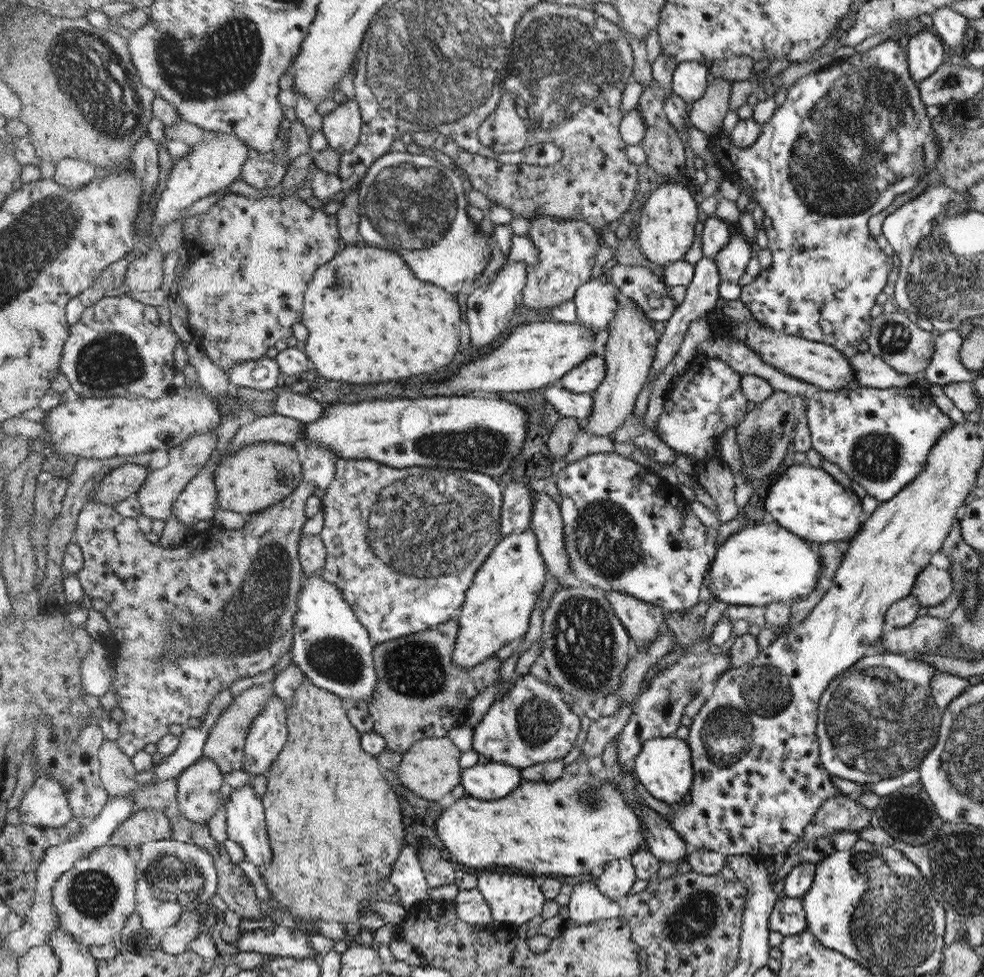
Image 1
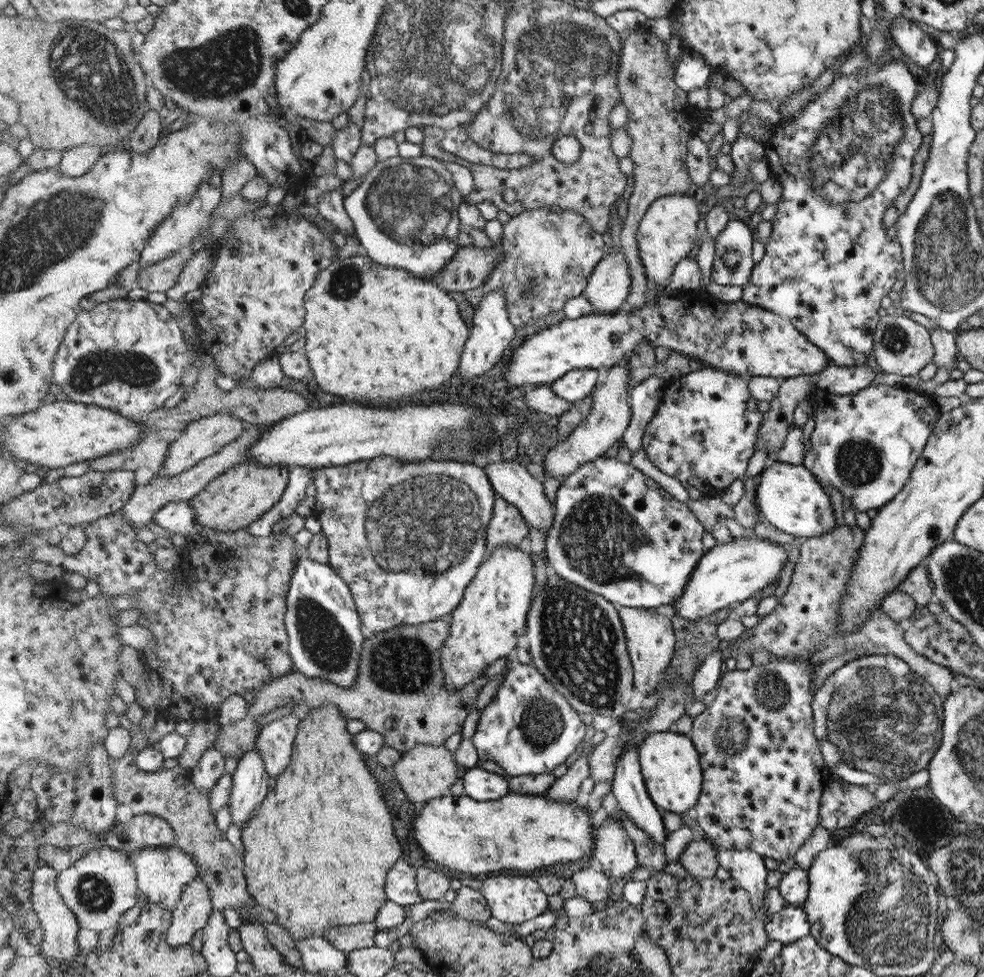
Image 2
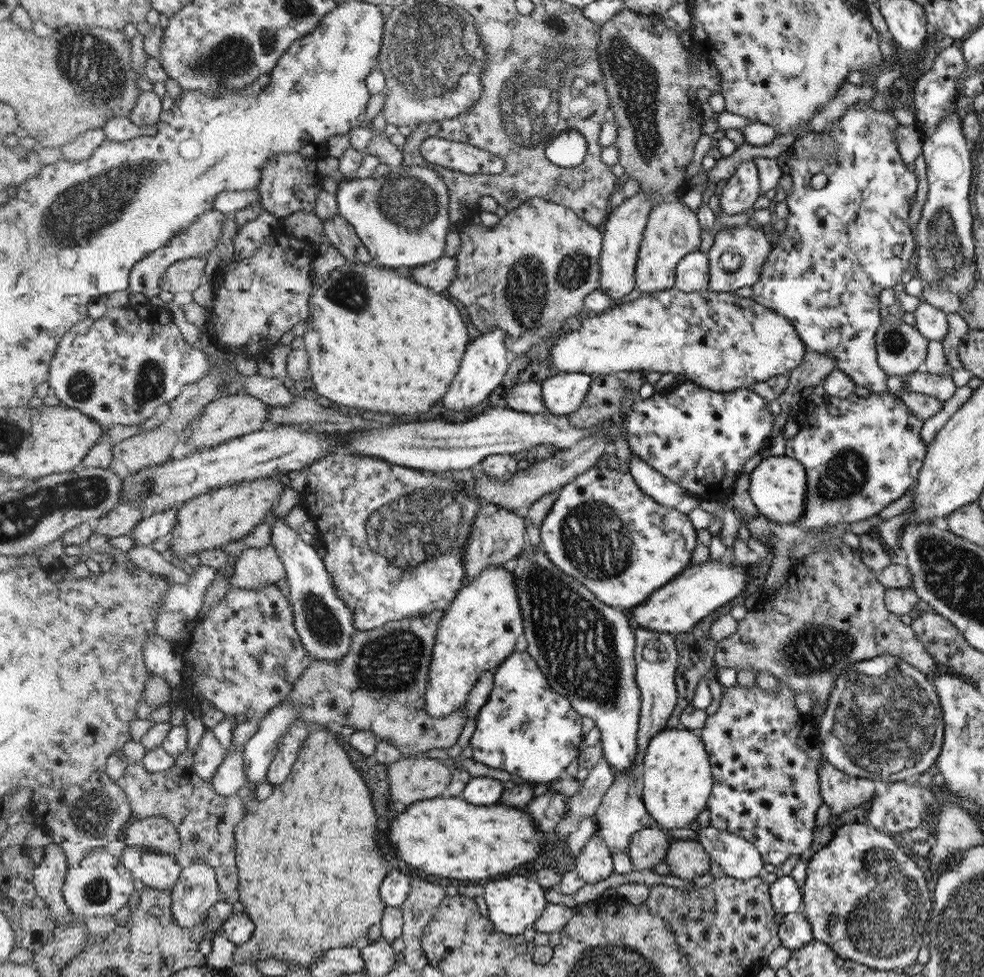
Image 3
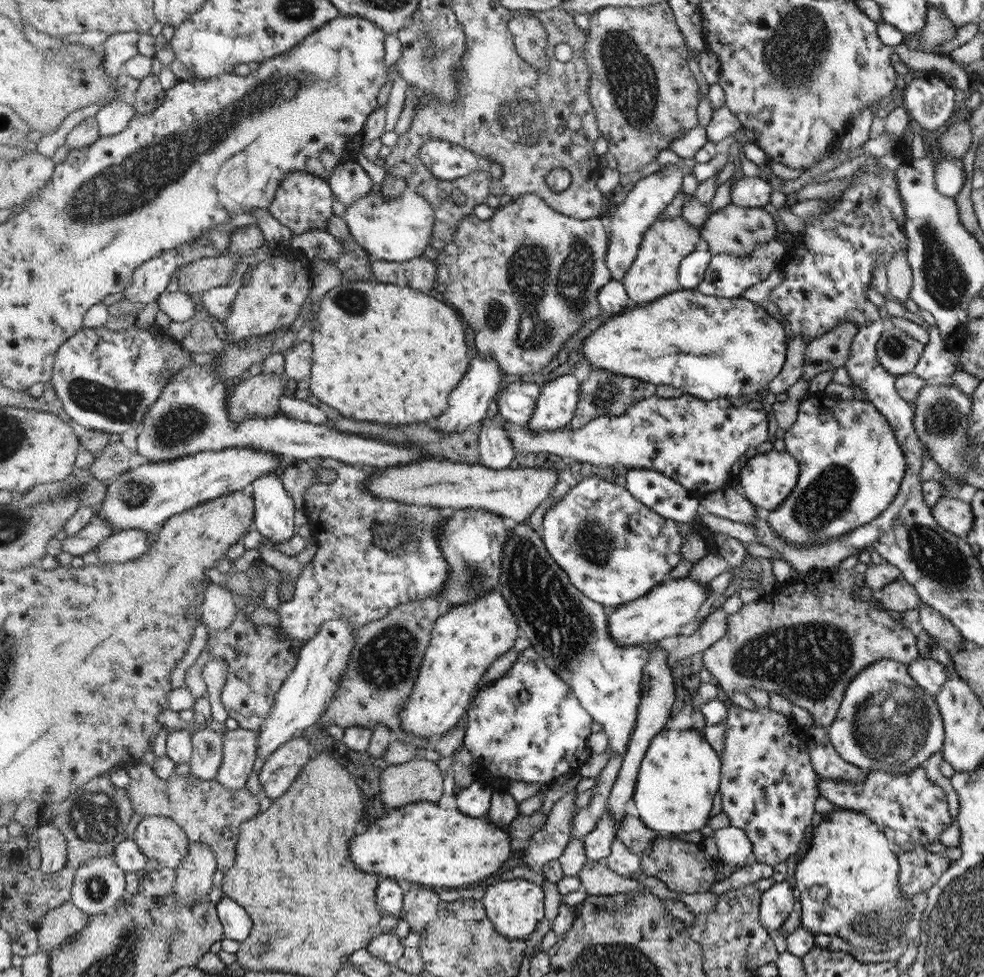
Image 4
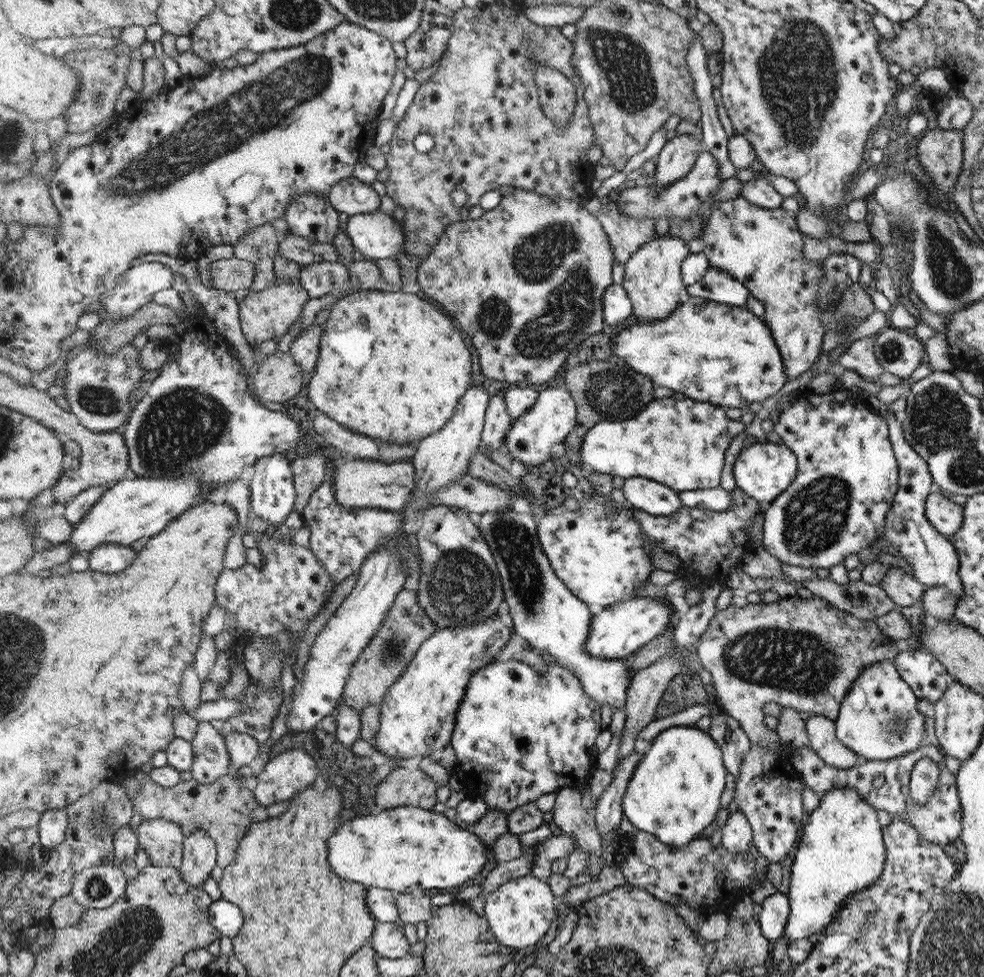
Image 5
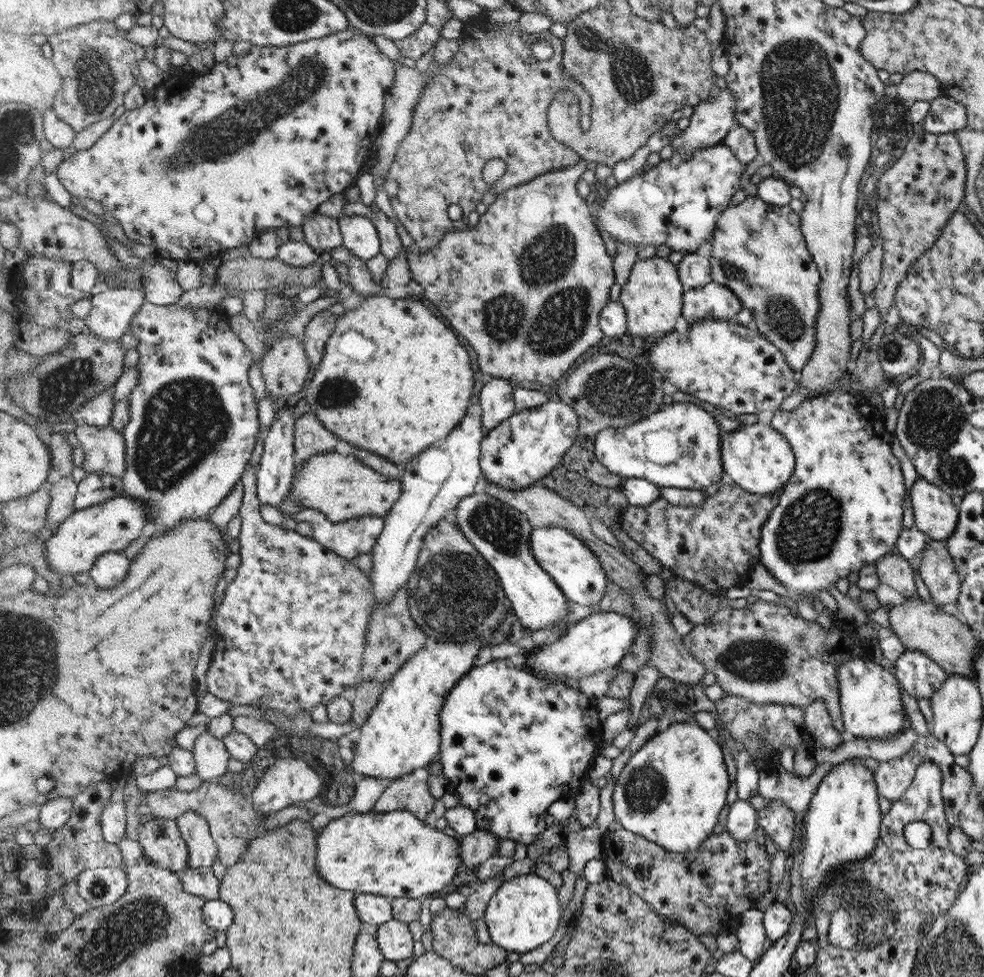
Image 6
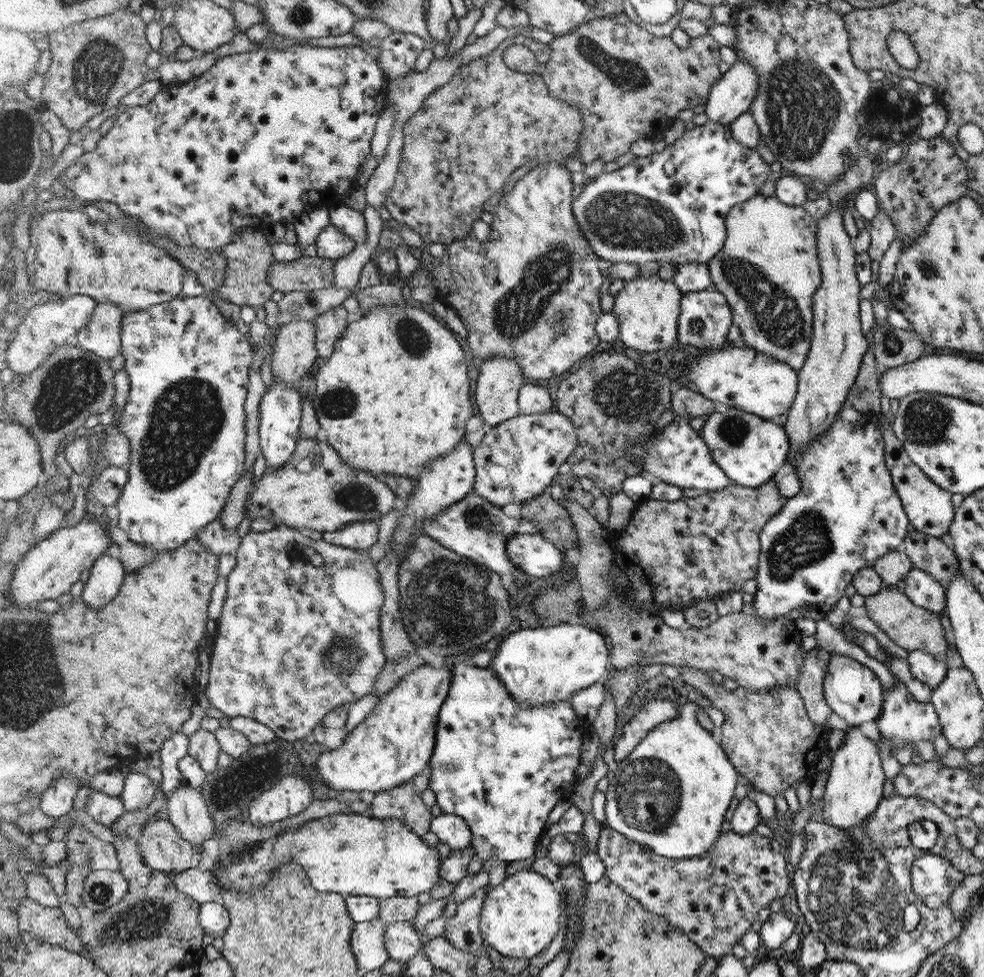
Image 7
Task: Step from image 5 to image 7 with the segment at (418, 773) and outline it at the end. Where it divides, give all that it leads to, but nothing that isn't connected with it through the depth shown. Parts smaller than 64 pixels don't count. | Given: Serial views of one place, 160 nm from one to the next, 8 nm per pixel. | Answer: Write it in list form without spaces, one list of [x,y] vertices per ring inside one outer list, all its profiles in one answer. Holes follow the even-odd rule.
[[[413,779],[390,791],[376,793],[371,804],[372,817],[392,818],[404,821],[418,837],[423,837],[430,827],[432,814],[422,804],[420,794],[412,790]]]

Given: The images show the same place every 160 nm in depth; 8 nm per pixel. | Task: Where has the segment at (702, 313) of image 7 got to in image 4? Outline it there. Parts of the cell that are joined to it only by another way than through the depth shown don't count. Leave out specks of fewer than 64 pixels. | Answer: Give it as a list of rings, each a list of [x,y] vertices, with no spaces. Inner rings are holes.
[[[773,240],[773,242],[757,244],[753,254],[747,254],[747,256],[732,256],[731,254],[711,255],[711,261],[697,289],[708,296],[742,297],[747,288],[768,278],[770,272],[780,262],[782,263],[784,254],[786,254],[784,244],[780,243],[780,240],[776,240],[776,242]]]

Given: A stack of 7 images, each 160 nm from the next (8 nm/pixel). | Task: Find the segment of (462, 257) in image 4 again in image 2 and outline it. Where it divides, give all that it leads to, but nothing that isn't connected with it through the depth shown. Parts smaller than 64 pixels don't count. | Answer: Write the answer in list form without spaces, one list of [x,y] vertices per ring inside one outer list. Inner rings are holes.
[[[545,206],[511,216],[503,224],[500,243],[494,243],[480,228],[466,227],[474,247],[497,248],[503,257],[490,271],[485,283],[465,290],[464,298],[476,310],[491,290],[503,288],[510,320],[516,329],[526,328],[536,319],[540,321],[546,314],[564,309],[567,300],[582,295],[594,266],[598,266],[606,250],[604,238],[598,230],[594,232],[594,226],[583,214],[560,207]]]

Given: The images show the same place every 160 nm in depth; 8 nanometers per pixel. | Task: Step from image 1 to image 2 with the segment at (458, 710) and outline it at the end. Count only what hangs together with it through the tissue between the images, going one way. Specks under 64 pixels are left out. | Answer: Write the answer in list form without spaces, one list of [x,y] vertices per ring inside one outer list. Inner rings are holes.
[[[438,619],[415,625],[402,625],[390,630],[369,634],[364,640],[363,651],[359,658],[359,676],[351,687],[341,687],[332,681],[316,677],[304,676],[304,673],[290,672],[287,675],[274,679],[256,691],[254,703],[250,705],[244,719],[232,725],[223,726],[221,735],[215,746],[227,757],[233,756],[238,760],[255,746],[258,737],[258,720],[269,713],[269,709],[278,709],[293,704],[308,704],[308,708],[320,708],[331,702],[339,708],[341,716],[348,719],[362,720],[366,729],[379,732],[389,747],[395,748],[401,754],[411,751],[416,745],[431,744],[443,746],[445,742],[457,732],[464,730],[467,716],[474,709],[476,697],[486,684],[485,676],[479,676],[472,684],[467,684],[461,690],[450,690],[444,682],[444,673],[441,667],[440,655],[444,641],[449,633],[449,619]]]

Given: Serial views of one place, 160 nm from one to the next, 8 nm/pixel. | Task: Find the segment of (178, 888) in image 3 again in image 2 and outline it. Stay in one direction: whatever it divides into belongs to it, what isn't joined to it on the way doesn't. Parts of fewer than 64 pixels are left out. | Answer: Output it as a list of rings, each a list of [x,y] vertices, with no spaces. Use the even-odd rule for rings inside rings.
[[[198,877],[185,888],[180,903],[173,910],[174,919],[168,931],[168,942],[177,947],[190,945],[196,932],[206,929],[215,911],[208,881]]]

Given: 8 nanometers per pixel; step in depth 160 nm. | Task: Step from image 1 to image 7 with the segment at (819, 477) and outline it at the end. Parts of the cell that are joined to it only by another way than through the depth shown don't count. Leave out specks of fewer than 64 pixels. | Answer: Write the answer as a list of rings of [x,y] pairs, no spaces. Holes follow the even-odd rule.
[[[727,407],[723,412],[712,411],[704,417],[704,427],[700,431],[702,437],[719,467],[732,477],[735,484],[756,488],[767,483],[791,455],[790,437],[777,421],[734,407]]]

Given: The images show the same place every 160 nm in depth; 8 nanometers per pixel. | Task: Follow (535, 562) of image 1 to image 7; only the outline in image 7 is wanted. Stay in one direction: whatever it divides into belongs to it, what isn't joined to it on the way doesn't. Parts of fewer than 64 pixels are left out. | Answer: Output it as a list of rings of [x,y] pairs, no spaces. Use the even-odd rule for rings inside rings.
[[[428,662],[400,679],[375,710],[358,727],[342,734],[338,747],[316,759],[316,770],[329,788],[336,791],[380,793],[408,783],[430,763],[435,748],[439,710],[451,687],[448,667],[432,667]]]

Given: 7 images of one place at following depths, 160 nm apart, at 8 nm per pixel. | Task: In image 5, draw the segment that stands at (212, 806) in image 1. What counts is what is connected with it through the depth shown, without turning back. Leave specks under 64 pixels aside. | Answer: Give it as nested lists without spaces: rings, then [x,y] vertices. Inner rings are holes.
[[[198,722],[198,734],[191,742],[195,751],[194,778],[202,784],[214,782],[232,774],[232,759],[226,732],[216,730],[212,722]]]

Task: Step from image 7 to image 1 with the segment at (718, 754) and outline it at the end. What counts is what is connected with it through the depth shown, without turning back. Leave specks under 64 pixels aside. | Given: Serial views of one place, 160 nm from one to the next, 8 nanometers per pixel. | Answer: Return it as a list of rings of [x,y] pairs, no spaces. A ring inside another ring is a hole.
[[[676,736],[653,738],[644,743],[633,759],[632,770],[648,793],[670,806],[678,805],[693,785],[694,769],[688,745]]]

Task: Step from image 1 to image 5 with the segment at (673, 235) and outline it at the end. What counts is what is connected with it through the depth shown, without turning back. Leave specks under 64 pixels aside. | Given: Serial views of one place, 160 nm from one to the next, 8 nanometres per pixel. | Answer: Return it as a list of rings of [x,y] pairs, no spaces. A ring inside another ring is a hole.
[[[665,234],[642,245],[624,264],[623,289],[631,300],[633,314],[640,321],[660,321],[670,317],[680,304],[688,300],[688,285],[683,280],[682,264],[690,254],[687,241]]]

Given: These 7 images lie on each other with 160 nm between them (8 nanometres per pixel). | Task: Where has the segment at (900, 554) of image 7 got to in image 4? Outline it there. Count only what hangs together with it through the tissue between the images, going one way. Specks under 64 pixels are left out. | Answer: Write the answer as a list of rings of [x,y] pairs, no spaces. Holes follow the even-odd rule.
[[[902,576],[878,591],[883,606],[896,612],[918,608],[922,603],[916,589]]]

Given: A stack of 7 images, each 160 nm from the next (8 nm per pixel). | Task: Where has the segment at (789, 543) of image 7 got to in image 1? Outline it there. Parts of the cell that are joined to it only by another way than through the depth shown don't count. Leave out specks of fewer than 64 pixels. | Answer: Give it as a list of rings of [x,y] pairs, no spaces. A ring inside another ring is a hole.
[[[916,383],[909,387],[886,389],[852,387],[840,392],[820,390],[805,400],[803,414],[808,418],[812,449],[823,459],[836,464],[851,481],[858,482],[868,496],[885,503],[894,499],[916,475],[926,467],[932,448],[938,444],[943,432],[954,424],[952,418],[936,406],[928,389]]]

